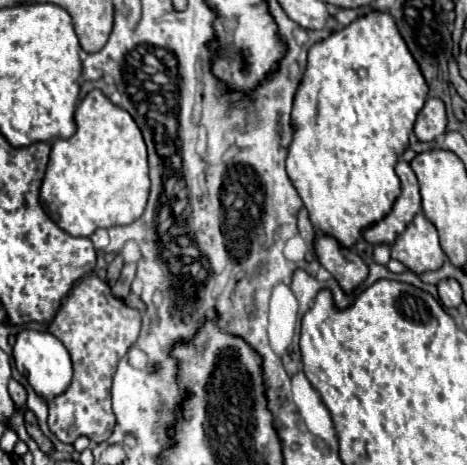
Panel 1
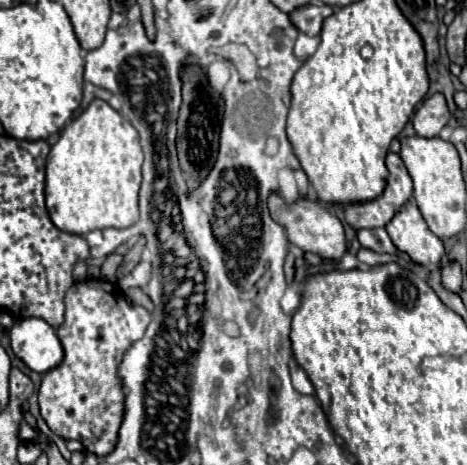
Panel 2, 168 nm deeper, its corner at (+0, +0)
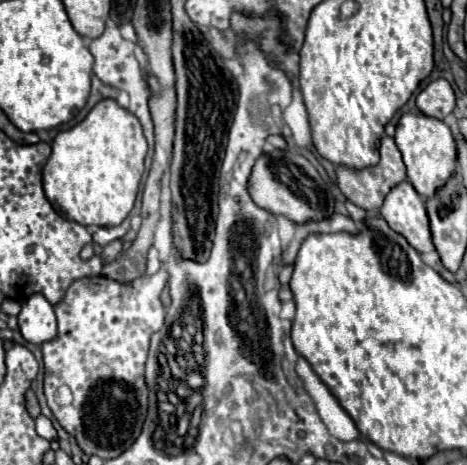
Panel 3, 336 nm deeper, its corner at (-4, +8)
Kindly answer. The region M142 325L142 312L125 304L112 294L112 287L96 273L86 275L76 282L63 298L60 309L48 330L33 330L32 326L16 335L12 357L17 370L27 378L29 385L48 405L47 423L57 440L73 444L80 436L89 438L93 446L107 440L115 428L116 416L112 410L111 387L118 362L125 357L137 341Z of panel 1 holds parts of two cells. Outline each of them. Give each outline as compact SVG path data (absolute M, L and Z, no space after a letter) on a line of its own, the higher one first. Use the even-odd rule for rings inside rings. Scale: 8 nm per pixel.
M96 273L76 282L63 298L48 331L69 351L73 377L67 391L47 401L49 430L57 440L73 444L80 436L89 438L93 446L107 440L115 428L111 387L118 362L137 341L142 325L142 312L125 304L112 294L112 287Z
M32 326L16 335L15 345L12 346L12 357L17 370L27 378L29 385L39 397L48 401L67 391L73 377L73 369L69 351L65 345L51 335L47 329L33 330Z

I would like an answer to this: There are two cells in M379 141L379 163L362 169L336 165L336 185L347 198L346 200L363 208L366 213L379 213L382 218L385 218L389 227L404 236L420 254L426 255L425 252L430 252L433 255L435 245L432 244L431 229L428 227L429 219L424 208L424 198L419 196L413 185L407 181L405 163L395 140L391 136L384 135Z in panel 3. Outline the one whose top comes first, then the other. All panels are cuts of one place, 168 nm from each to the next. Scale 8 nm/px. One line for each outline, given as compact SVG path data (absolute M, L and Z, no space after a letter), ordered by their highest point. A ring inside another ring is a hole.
M384 135L379 141L380 160L377 165L362 169L348 168L347 165L336 165L335 169L336 185L347 198L346 200L353 202L359 208L363 208L366 213L378 212L389 190L407 178L405 163L395 140L391 136Z
M407 179L389 190L377 213L420 254L435 254L424 198L419 196Z

